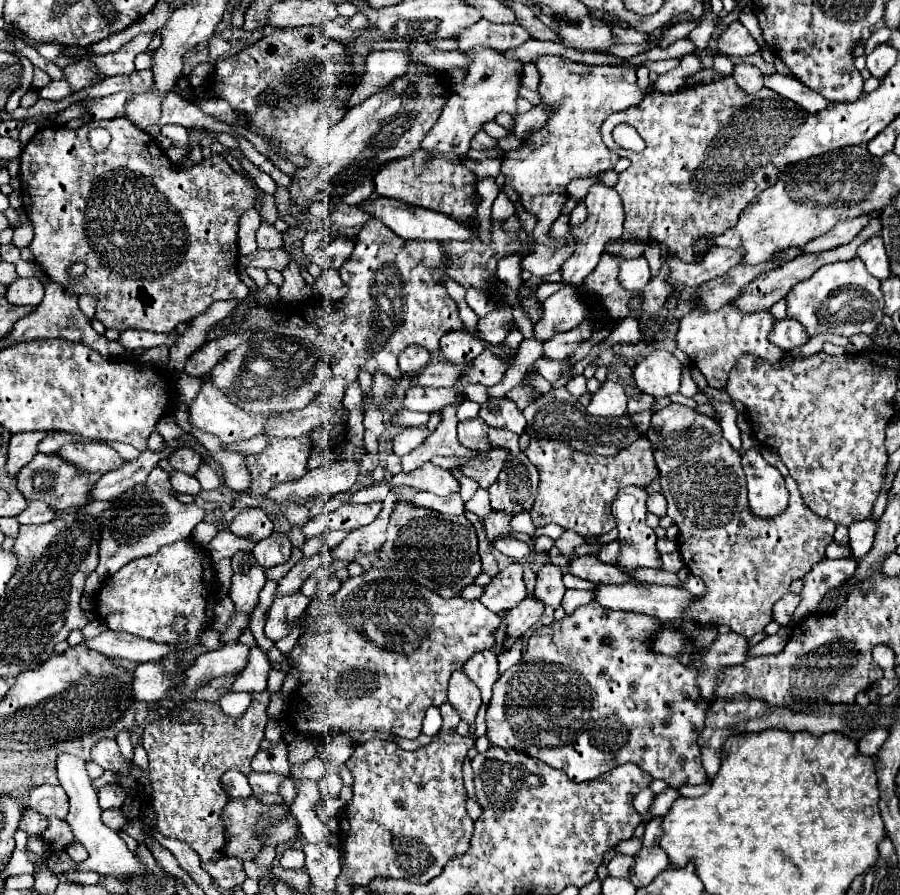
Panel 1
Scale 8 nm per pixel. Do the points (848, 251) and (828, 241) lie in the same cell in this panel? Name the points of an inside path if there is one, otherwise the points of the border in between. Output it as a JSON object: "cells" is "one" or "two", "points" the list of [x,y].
{"cells":"two","points":[[803,253],[825,252],[826,250],[832,250],[832,248],[849,244],[849,241],[852,241],[869,224],[871,217],[880,214]]}

